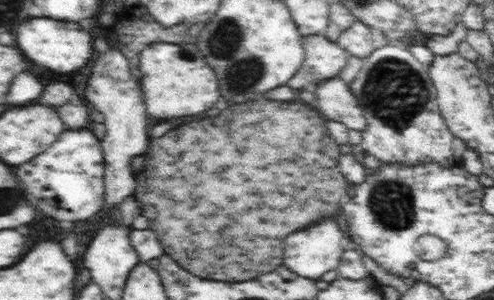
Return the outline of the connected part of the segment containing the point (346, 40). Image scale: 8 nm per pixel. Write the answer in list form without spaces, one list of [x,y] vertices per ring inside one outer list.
[[[358,19],[348,29],[340,33],[337,42],[351,54],[363,58],[382,45],[386,45],[384,41],[381,41],[376,30],[364,25],[364,22]]]

